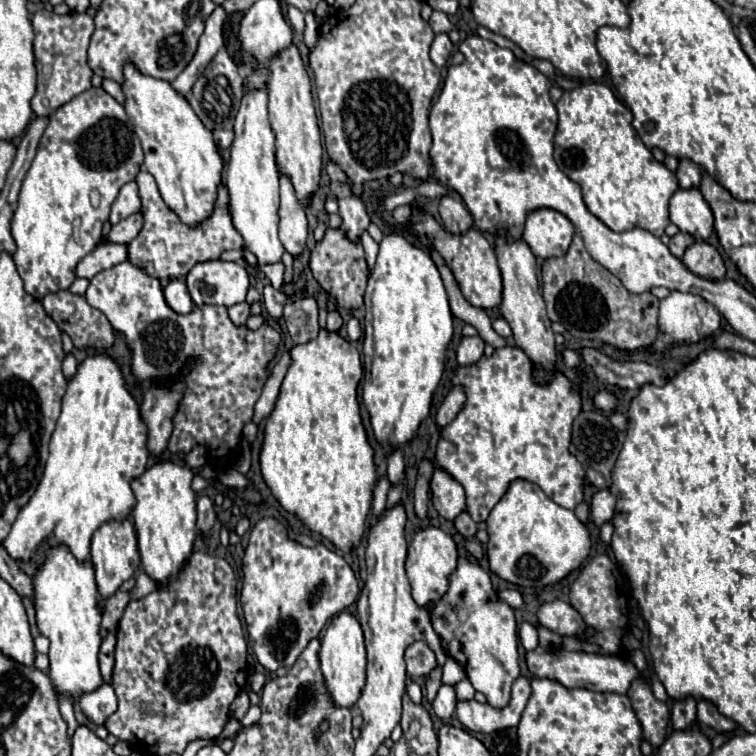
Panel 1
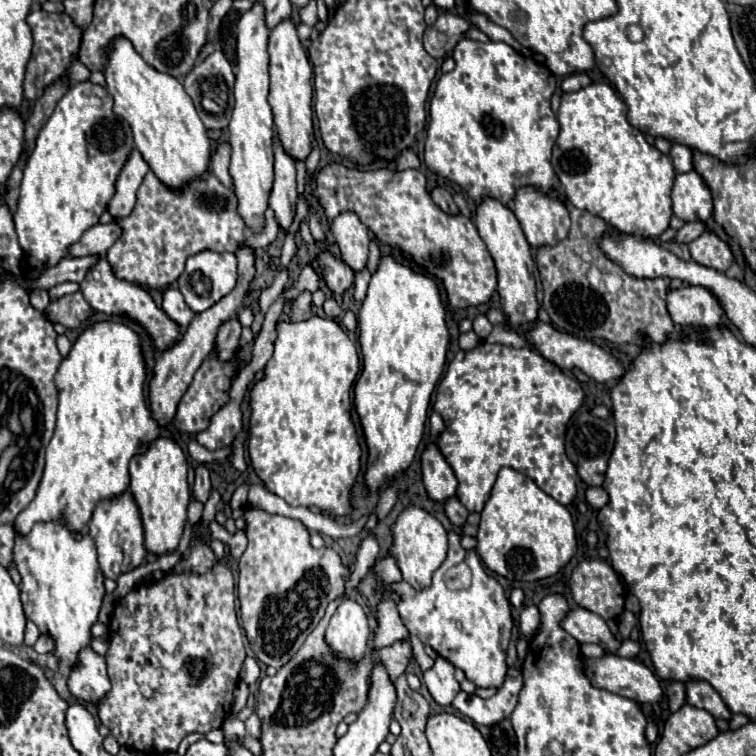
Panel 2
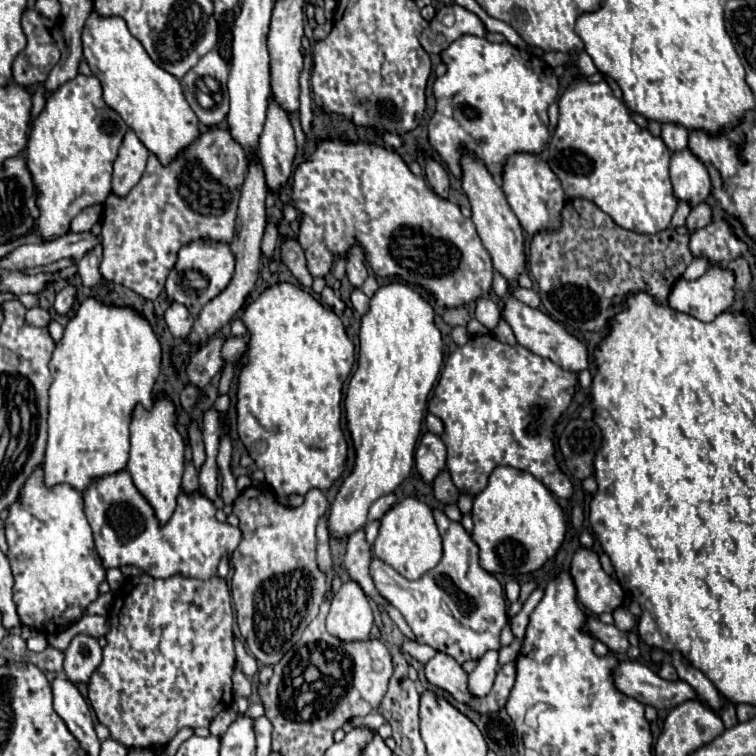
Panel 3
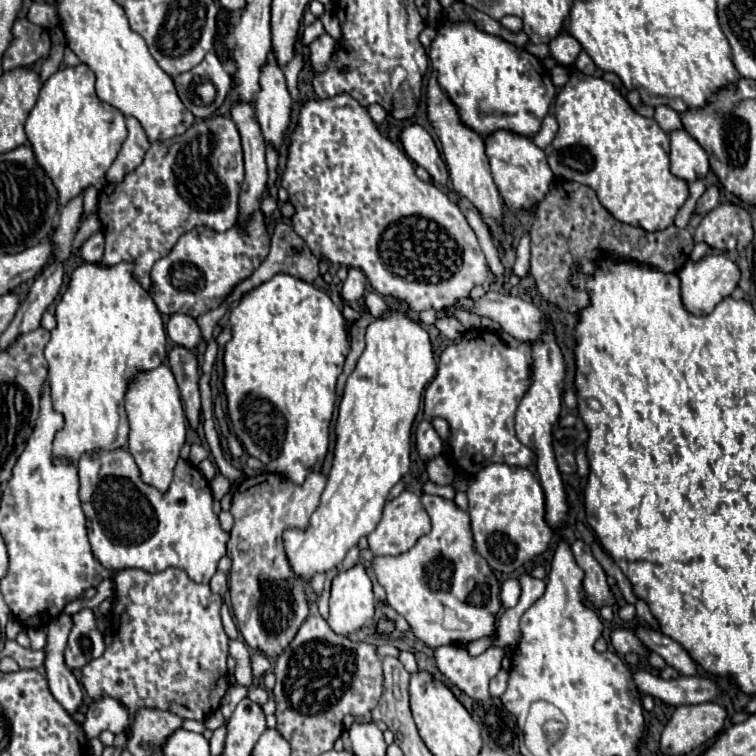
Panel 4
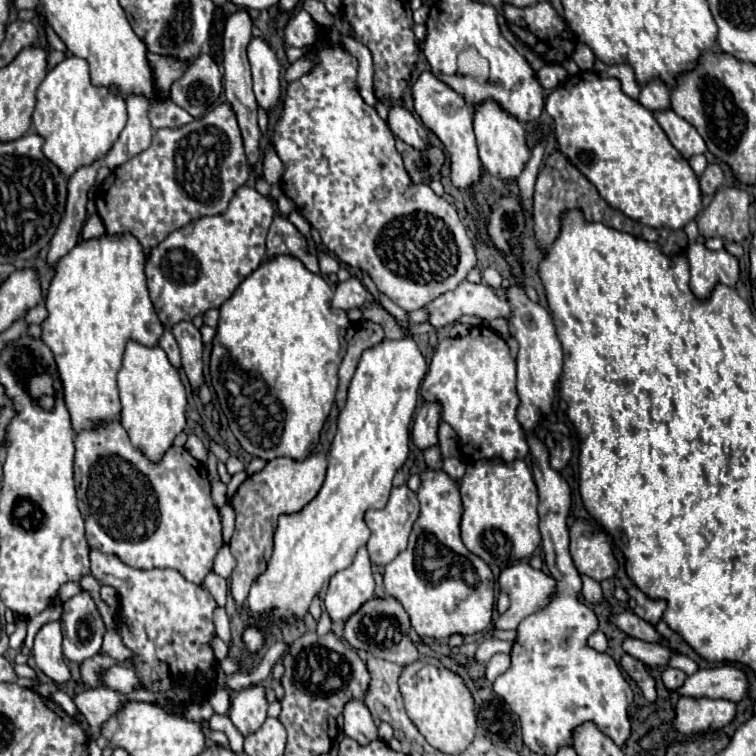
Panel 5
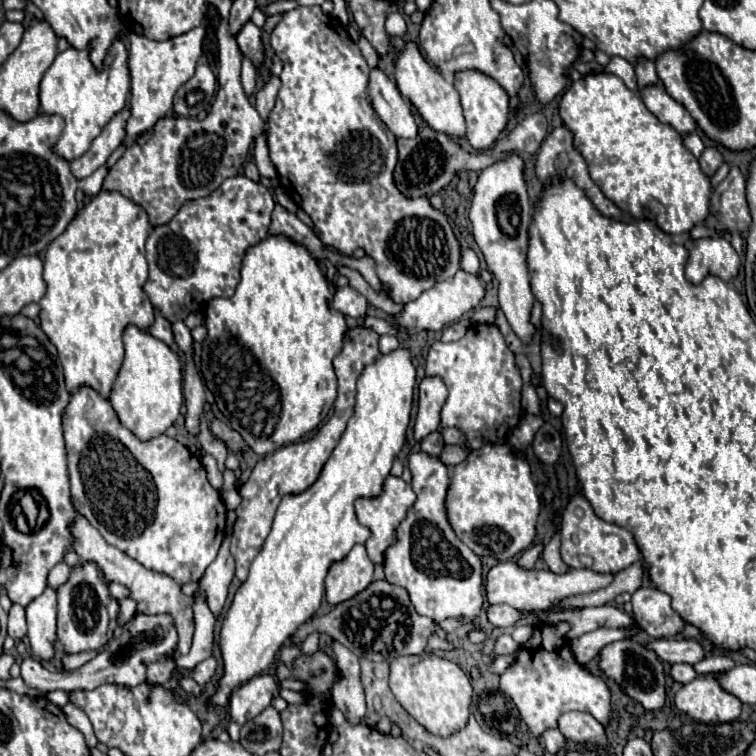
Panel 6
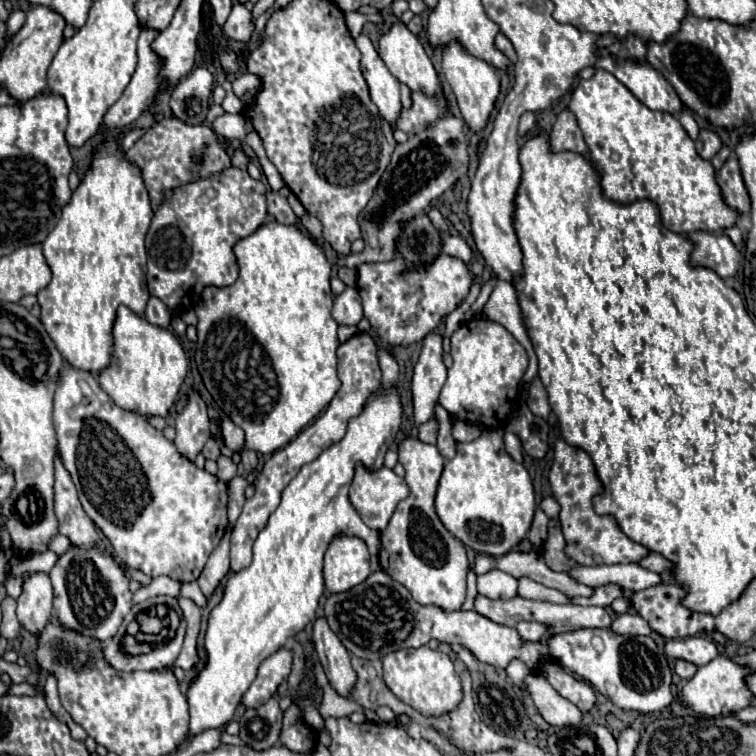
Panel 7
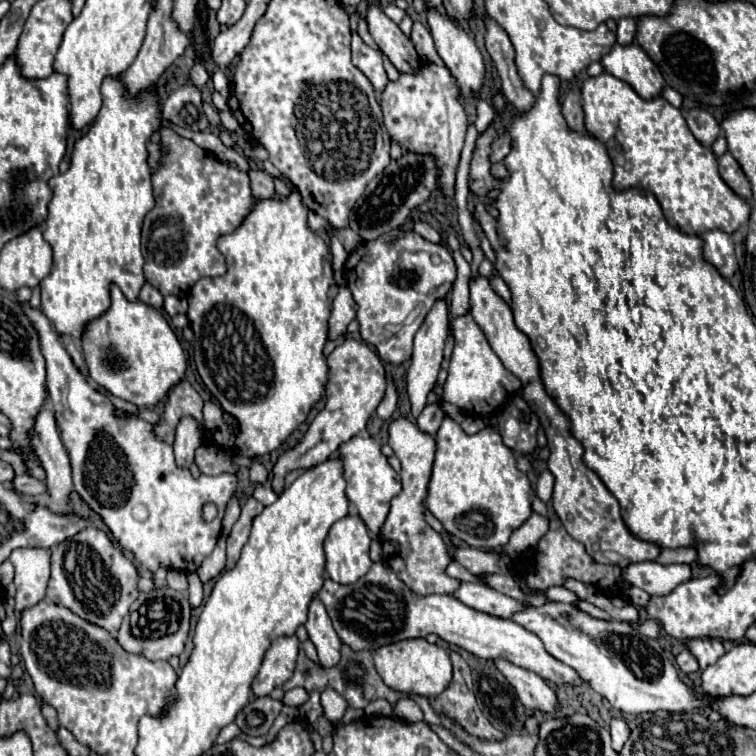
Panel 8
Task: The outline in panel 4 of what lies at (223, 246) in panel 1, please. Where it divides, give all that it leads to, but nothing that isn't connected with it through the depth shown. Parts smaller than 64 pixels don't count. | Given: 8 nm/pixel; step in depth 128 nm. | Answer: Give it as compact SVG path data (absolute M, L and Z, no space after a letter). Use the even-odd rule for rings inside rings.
M228 116L198 120L182 136L154 142L144 162L122 184L106 184L100 190L98 218L106 236L106 250L100 264L116 266L120 262L132 262L134 278L150 292L152 266L156 260L168 256L182 234L196 226L208 226L216 232L234 228L242 180L240 134Z

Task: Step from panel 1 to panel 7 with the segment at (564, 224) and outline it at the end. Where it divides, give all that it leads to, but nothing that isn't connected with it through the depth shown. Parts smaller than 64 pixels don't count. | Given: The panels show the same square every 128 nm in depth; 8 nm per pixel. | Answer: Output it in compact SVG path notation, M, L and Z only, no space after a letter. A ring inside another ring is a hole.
M452 42L444 48L442 68L444 68L444 76L450 84L450 88L454 90L454 96L456 96L464 122L468 124L468 128L474 134L480 134L486 128L490 114L494 110L494 104L498 100L498 94L500 94L500 78L496 76L496 70L490 64L486 64L484 60L474 58L472 54L462 50L462 46L456 42Z

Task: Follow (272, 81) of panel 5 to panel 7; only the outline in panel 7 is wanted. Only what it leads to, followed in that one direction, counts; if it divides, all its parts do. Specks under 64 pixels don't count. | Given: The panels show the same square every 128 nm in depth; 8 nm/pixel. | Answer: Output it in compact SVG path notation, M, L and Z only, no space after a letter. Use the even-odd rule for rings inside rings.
M236 4L232 6L232 14L228 16L226 24L224 24L224 32L232 38L238 40L242 44L248 44L254 32L254 20L250 10L244 4Z

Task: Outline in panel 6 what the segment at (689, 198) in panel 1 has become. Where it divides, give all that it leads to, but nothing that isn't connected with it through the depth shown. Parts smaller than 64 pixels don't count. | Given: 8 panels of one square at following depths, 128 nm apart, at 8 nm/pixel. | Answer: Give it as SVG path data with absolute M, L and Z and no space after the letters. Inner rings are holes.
M660 84L660 88L644 88L644 92L640 92L646 108L664 124L670 124L680 136L692 134L696 132L696 122L692 120L692 116L688 114L688 110L684 106L680 106L676 100L672 100L664 86Z

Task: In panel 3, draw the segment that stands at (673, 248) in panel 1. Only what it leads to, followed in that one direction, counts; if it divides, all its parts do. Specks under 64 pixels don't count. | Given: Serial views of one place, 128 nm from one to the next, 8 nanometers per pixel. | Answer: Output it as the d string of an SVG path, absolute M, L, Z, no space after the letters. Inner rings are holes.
M698 204L698 206L690 212L690 216L688 216L688 220L686 220L686 228L688 228L690 232L696 232L696 230L708 226L710 222L712 222L712 210L710 210L710 206L708 206L708 204Z

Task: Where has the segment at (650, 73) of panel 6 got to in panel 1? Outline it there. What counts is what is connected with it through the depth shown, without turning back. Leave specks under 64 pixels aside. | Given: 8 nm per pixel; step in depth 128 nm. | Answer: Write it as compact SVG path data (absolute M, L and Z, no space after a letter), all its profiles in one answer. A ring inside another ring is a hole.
M680 160L680 166L678 166L678 182L680 182L680 188L682 190L690 190L690 188L698 188L700 186L700 180L702 180L702 170L692 164L690 160Z

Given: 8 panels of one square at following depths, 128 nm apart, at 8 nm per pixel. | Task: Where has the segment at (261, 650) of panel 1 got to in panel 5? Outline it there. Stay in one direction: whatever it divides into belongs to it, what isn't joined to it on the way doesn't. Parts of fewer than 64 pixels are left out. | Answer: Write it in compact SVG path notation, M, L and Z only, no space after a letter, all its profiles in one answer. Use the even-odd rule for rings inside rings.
M312 454L302 462L276 458L270 460L264 470L248 476L232 496L230 504L236 512L236 530L228 546L238 564L230 576L230 592L234 596L238 610L248 610L246 606L248 592L256 582L258 574L264 574L264 570L268 568L274 548L272 536L278 518L284 514L296 514L308 502L312 502L324 484L324 476L326 476L326 454Z

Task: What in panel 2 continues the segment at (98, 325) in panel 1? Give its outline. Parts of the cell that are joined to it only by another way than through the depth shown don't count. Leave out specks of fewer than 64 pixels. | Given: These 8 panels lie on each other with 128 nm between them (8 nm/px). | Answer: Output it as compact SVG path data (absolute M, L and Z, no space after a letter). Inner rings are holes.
M80 292L74 294L66 294L54 302L48 304L46 308L46 316L52 324L62 324L68 330L76 330L84 324L84 320L88 320L94 314L94 310L90 308L90 304L84 300L84 296Z

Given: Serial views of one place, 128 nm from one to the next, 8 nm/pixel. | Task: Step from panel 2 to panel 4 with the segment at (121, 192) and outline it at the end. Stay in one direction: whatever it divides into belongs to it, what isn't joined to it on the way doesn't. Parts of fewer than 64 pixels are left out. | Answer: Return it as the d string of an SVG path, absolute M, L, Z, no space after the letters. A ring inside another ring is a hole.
M128 116L126 126L128 126L128 136L118 152L118 158L114 160L114 164L110 166L108 176L106 176L112 184L120 184L126 178L126 174L134 172L142 164L144 154L150 148L150 142L148 142L148 138L136 118Z

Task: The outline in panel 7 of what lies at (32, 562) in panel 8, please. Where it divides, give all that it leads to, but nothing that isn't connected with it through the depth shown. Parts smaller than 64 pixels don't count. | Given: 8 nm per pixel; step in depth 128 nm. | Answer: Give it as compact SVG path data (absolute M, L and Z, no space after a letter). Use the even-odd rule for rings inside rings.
M36 572L24 582L24 592L18 598L18 620L34 638L38 638L52 620L52 598L52 584L46 574Z

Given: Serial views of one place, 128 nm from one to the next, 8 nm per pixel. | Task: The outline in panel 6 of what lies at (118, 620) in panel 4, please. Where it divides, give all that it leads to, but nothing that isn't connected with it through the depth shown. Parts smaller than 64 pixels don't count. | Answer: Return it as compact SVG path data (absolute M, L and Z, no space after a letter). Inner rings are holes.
M82 516L76 518L76 524L72 526L72 534L74 534L74 552L82 558L82 562L98 564L98 568L102 570L102 574L108 582L118 582L118 584L126 586L130 590L130 598L136 600L138 614L170 614L174 618L174 626L178 632L176 652L188 654L190 644L192 644L192 634L194 634L194 612L192 612L194 598L182 594L182 588L174 578L154 572L154 570L146 570L140 562L132 560L118 548L104 544L104 538Z

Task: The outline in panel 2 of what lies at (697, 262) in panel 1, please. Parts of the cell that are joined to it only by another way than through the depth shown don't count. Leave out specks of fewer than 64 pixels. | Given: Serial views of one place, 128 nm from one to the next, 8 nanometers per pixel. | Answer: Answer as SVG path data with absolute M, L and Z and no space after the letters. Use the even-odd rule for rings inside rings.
M704 232L696 240L692 240L688 244L688 248L690 248L692 260L706 266L706 268L726 272L732 264L732 252L730 252L728 244L724 244L716 234Z

